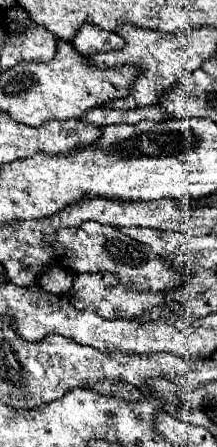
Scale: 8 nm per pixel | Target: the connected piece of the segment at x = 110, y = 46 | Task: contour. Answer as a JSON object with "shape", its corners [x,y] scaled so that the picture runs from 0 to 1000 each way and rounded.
{"shape":[[[429,51],[364,56],[327,96],[373,123],[438,123],[438,119],[465,119],[465,114],[530,114],[530,110],[558,110],[576,101],[567,83],[548,83],[539,74],[484,69],[456,56],[429,56]]]}

